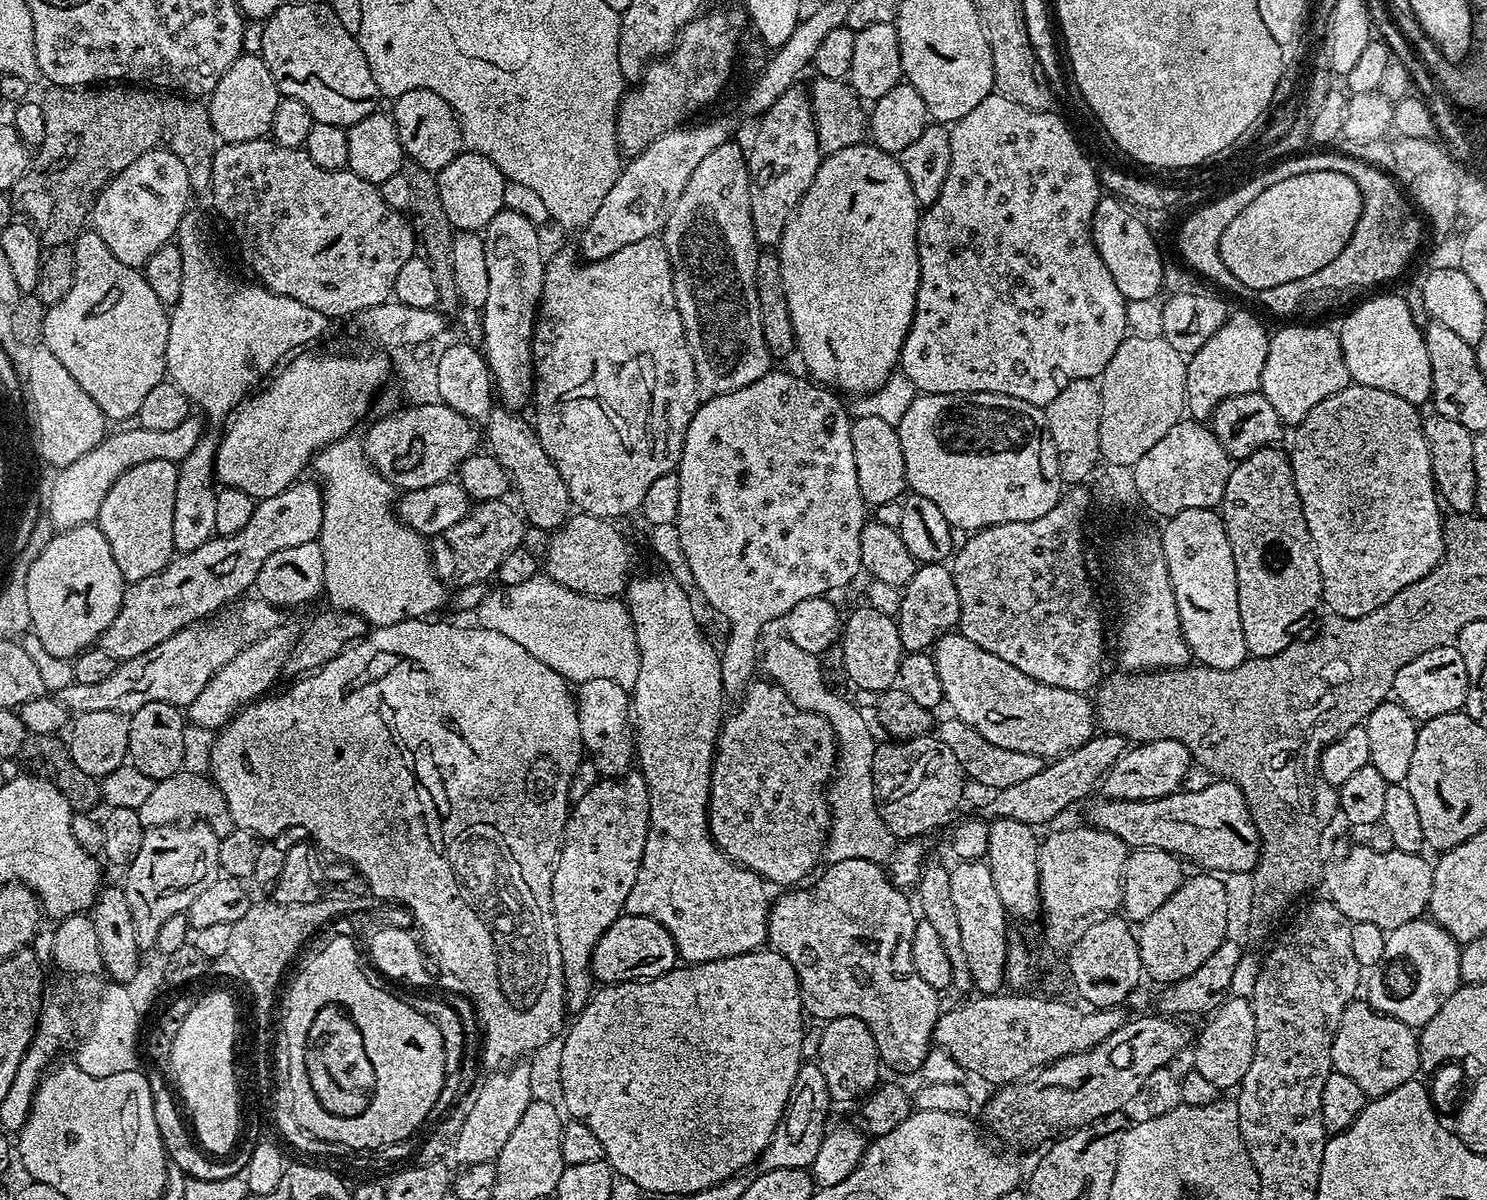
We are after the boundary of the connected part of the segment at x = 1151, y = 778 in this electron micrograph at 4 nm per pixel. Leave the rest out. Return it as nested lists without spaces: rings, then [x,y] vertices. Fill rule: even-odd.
[[[1155,740],[1149,744],[1136,744],[1129,747],[1114,762],[1114,766],[1105,776],[1102,792],[1109,800],[1157,800],[1181,791],[1188,771],[1194,768],[1190,750],[1182,742],[1173,740]]]

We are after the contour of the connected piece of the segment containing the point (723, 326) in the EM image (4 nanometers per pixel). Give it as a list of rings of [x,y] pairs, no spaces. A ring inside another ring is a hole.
[[[736,142],[723,144],[694,166],[682,198],[674,202],[674,210],[670,210],[670,218],[664,223],[662,239],[672,267],[674,302],[694,358],[696,388],[701,397],[742,390],[773,371],[774,357],[766,346],[766,338],[762,338],[762,314],[758,310],[758,290],[754,290],[758,245],[750,214],[748,158],[743,147],[740,149]]]

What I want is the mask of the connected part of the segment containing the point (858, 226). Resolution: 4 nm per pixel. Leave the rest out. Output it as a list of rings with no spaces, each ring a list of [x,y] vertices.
[[[861,142],[854,146],[846,146],[846,150],[829,152],[821,159],[818,174],[814,174],[814,182],[810,182],[810,190],[796,207],[796,212],[784,227],[784,233],[778,245],[780,257],[780,273],[782,274],[782,290],[786,290],[786,306],[790,306],[790,322],[794,326],[796,339],[795,351],[800,352],[804,364],[808,367],[807,375],[815,383],[827,386],[837,393],[867,394],[877,392],[880,387],[897,371],[900,363],[900,351],[906,340],[906,334],[912,325],[916,309],[916,295],[920,281],[920,259],[916,253],[916,231],[920,225],[922,209],[914,198],[914,190],[910,190],[910,181],[906,178],[906,170],[902,170],[899,159],[893,153],[884,152],[871,142]]]

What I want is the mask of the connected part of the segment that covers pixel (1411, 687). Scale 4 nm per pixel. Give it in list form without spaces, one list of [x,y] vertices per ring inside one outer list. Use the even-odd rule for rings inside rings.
[[[1443,644],[1434,650],[1426,650],[1426,654],[1418,654],[1418,658],[1406,662],[1406,666],[1398,670],[1392,696],[1395,703],[1403,706],[1415,720],[1423,722],[1461,711],[1466,702],[1467,689],[1466,662],[1462,662],[1462,654],[1452,644]]]

